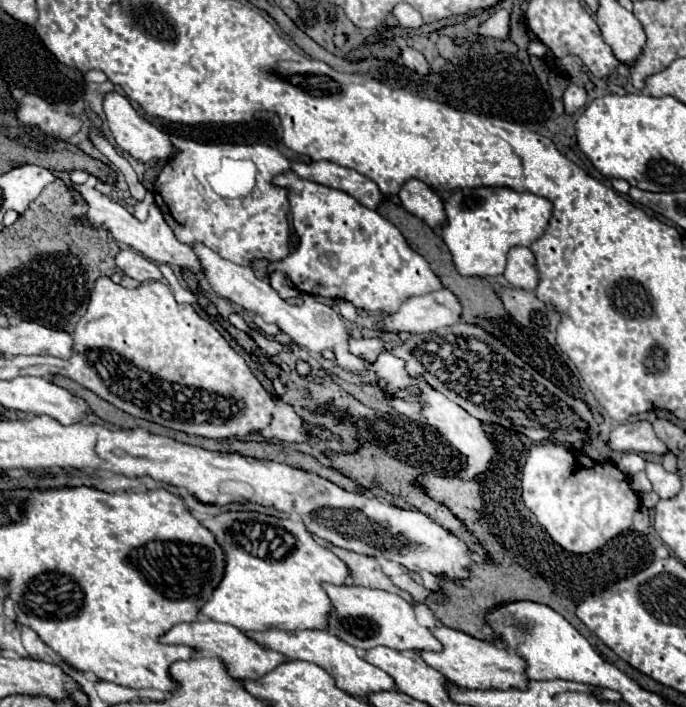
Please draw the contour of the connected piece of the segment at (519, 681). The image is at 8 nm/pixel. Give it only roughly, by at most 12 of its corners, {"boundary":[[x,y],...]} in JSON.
{"boundary":[[448,626],[420,658],[462,688],[524,688],[524,658]]}

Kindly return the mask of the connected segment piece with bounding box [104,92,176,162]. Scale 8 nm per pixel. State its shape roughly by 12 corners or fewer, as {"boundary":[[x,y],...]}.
{"boundary":[[118,92],[104,98],[116,144],[136,160],[176,154],[168,134]]}

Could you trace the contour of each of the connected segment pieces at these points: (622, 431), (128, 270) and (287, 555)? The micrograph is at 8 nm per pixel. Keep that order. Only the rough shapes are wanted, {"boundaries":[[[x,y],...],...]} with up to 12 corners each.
{"boundaries":[[[648,420],[618,426],[612,450],[668,454]],[[120,250],[116,266],[138,282],[160,280],[158,266],[134,250]],[[202,520],[226,568],[200,614],[324,630],[350,570],[302,522]]]}

